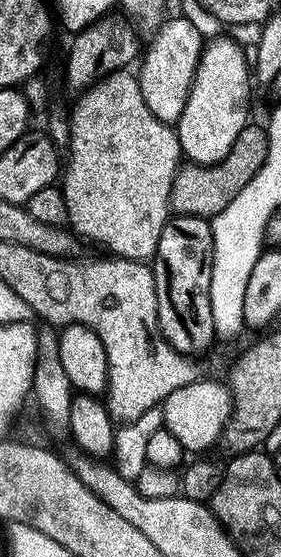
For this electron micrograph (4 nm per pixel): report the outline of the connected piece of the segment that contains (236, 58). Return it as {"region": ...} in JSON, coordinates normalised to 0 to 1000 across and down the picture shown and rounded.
{"region":[[[744,68],[712,97],[705,124],[662,174],[662,196],[619,223],[651,284],[673,293],[762,296],[819,275],[833,246],[890,217],[883,190],[897,185],[904,142],[890,133],[890,106],[826,70]]]}

